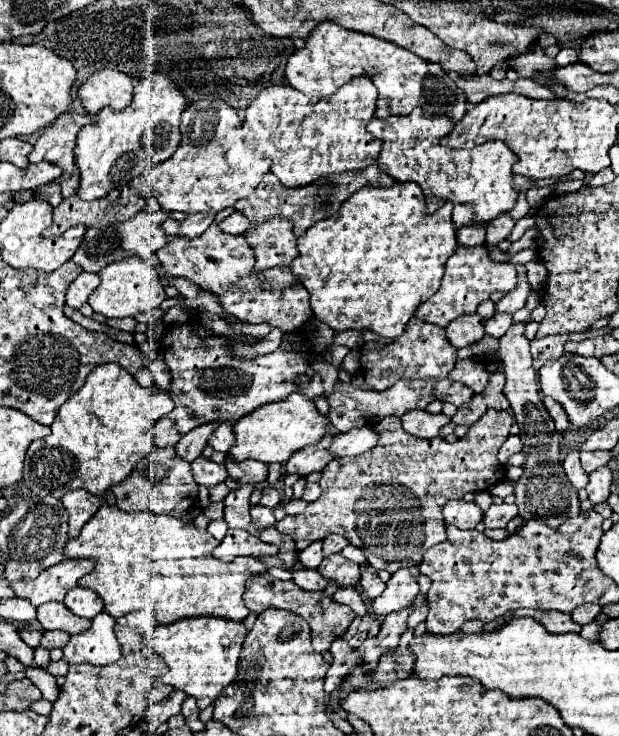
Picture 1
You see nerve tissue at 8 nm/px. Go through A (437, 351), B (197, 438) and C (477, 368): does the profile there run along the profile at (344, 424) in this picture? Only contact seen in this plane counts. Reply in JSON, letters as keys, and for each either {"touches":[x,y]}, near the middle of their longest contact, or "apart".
{"A":{"touches":[403,380]},"B":"apart","C":{"touches":[461,382]}}

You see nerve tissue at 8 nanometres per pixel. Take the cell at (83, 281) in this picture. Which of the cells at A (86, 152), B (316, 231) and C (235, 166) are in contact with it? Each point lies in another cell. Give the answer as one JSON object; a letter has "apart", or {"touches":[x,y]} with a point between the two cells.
{"A":"apart","B":"apart","C":"apart"}

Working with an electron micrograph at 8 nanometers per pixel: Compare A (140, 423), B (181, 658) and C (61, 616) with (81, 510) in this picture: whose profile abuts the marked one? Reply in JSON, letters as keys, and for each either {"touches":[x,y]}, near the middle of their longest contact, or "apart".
{"A":{"touches":[79,489]},"B":"apart","C":"apart"}

